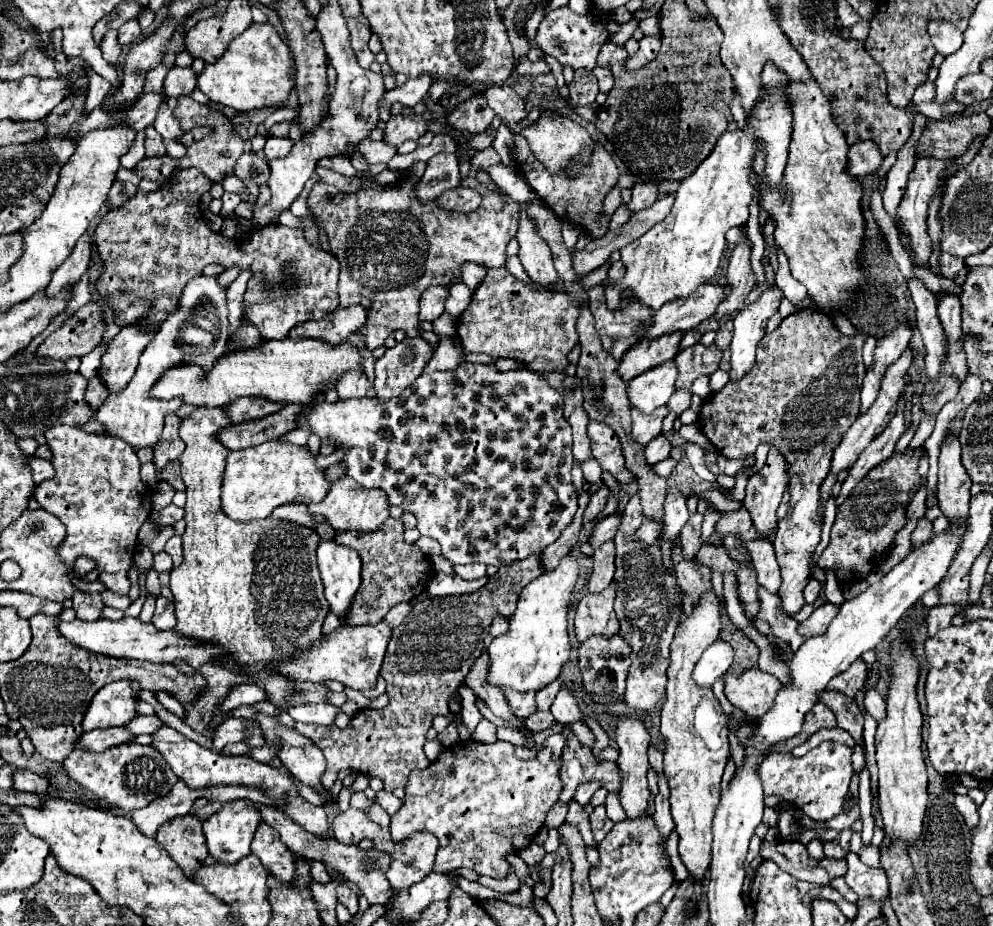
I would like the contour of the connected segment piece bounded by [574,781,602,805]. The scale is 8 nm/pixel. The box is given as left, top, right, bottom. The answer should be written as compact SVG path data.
M600 781L582 783L582 785L578 787L576 795L574 795L574 801L578 801L580 805L586 805L586 803L590 803L590 799L592 799L592 795L596 793L596 789L598 789L598 787L602 787L602 783L600 783Z

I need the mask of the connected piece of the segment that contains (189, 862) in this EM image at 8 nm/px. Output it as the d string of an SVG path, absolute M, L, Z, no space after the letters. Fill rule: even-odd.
M192 815L176 817L164 823L158 829L156 841L182 867L186 877L194 877L194 873L202 867L204 859L208 857L202 823Z

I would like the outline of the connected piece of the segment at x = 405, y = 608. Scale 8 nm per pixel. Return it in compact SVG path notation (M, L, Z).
M400 603L384 619L390 623L390 627L396 627L410 613L410 609L412 609L412 603Z

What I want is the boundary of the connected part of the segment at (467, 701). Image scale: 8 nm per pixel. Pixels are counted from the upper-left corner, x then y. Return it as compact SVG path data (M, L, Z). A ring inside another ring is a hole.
M460 687L460 699L462 699L462 723L474 731L474 727L478 725L478 721L482 719L478 707L476 707L476 695L472 693L470 687Z

